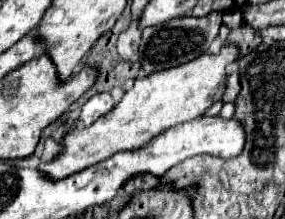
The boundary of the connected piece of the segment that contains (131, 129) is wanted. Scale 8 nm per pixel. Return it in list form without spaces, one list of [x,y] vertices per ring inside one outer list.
[[[235,46],[221,48],[219,54],[203,54],[187,64],[167,68],[143,78],[137,78],[133,86],[125,92],[123,100],[103,118],[87,128],[73,128],[61,138],[61,152],[47,164],[39,164],[39,172],[51,180],[63,180],[75,172],[81,172],[97,162],[111,158],[115,152],[131,150],[147,144],[151,136],[171,128],[175,124],[195,120],[211,108],[211,104],[221,96],[225,88],[227,72],[225,68],[237,58]]]

